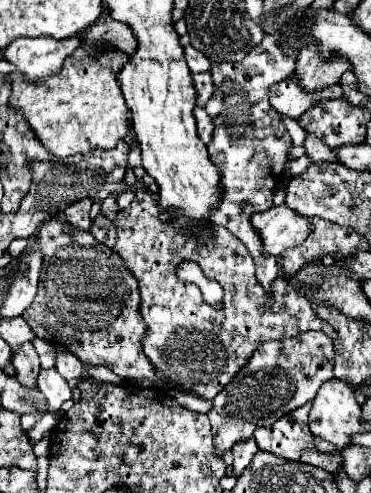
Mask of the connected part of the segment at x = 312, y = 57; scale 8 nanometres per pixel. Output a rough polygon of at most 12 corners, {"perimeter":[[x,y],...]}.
{"perimeter":[[313,43],[297,57],[301,89],[335,85],[351,67],[341,57],[321,59]]}

